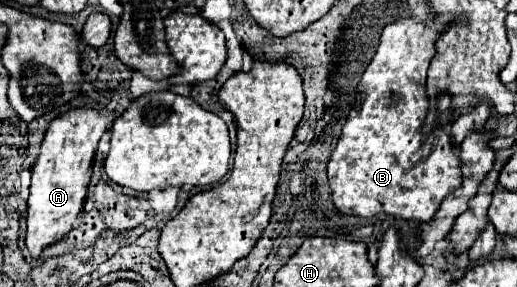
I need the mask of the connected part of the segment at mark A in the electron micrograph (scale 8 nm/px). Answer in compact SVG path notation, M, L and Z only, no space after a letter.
M75 107L55 117L43 137L41 153L33 165L33 177L29 187L29 211L27 211L27 235L25 243L33 257L39 257L41 249L59 241L69 233L77 213L83 209L87 187L91 181L91 163L101 135L111 127L113 119L121 115L123 107L109 111L93 107Z

